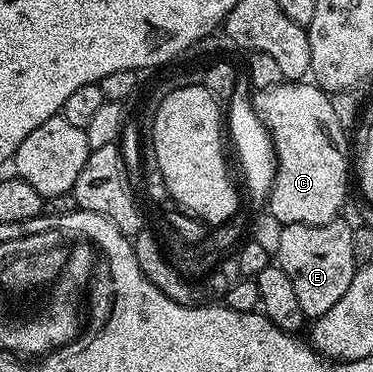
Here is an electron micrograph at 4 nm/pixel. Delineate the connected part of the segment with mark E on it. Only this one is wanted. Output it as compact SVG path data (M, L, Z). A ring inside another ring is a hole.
M337 218L325 225L289 223L281 229L281 241L273 255L277 265L289 273L304 316L318 317L333 309L345 289L349 289L349 281L353 281L357 270L355 235L350 225L343 222L342 218Z

